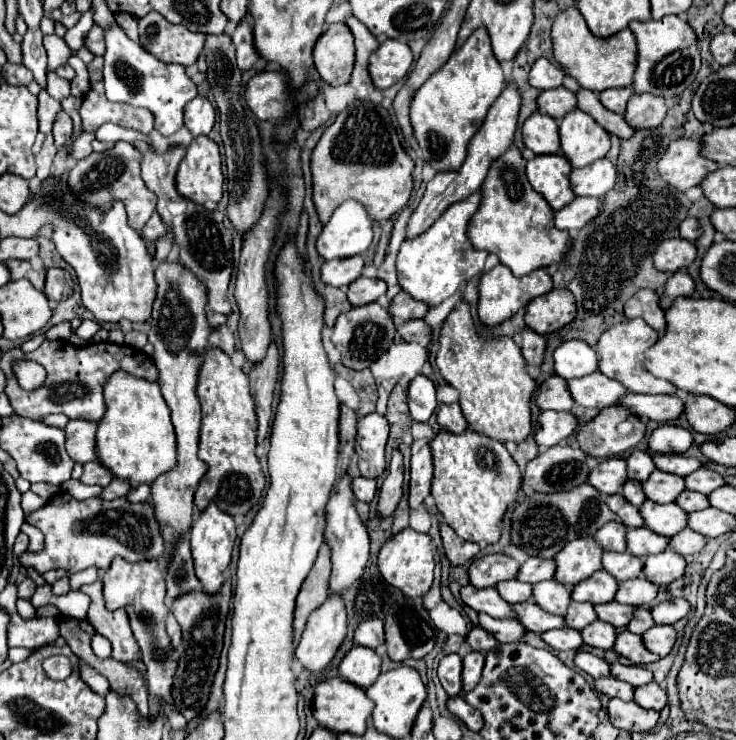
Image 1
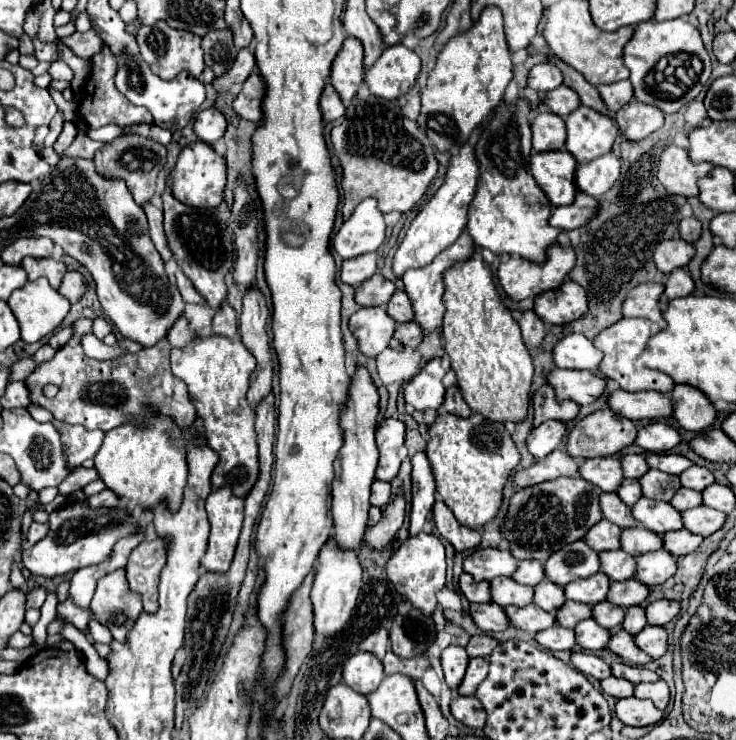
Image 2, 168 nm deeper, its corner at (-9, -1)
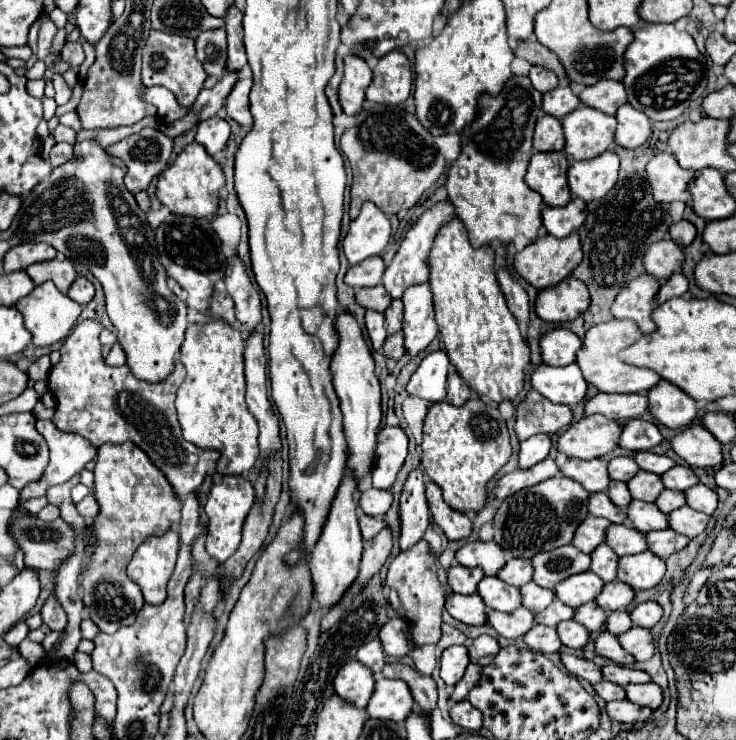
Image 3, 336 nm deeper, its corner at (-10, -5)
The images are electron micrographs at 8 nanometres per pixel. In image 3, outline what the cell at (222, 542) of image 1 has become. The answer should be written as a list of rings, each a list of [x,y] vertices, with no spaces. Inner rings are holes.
[[[225,476],[211,488],[205,504],[205,512],[209,516],[209,532],[207,532],[205,548],[207,548],[207,554],[217,562],[225,562],[239,548],[241,528],[253,500],[255,500],[255,490],[245,476]]]

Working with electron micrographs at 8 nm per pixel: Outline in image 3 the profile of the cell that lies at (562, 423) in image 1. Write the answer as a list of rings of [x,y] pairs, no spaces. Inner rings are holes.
[[[535,434],[527,440],[521,442],[521,452],[519,452],[519,466],[521,468],[531,468],[537,462],[545,460],[551,450],[551,438],[549,434]]]

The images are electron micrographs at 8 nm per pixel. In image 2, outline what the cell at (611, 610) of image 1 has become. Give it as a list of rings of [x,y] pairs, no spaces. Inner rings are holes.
[[[598,602],[592,606],[592,620],[596,620],[602,628],[618,628],[622,624],[622,614],[624,614],[624,608],[620,606],[614,606],[610,602]]]

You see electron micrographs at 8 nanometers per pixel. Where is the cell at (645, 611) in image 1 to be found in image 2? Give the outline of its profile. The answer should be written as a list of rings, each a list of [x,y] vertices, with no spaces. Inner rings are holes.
[[[632,606],[626,608],[626,616],[622,620],[622,630],[630,632],[630,634],[638,634],[644,626],[646,626],[646,618],[644,618],[644,608],[642,606]]]

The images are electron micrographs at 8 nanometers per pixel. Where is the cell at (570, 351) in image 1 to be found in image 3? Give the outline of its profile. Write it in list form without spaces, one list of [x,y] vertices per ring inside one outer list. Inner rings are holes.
[[[557,328],[541,338],[541,356],[549,366],[567,366],[577,360],[577,352],[583,348],[579,336],[569,330]]]

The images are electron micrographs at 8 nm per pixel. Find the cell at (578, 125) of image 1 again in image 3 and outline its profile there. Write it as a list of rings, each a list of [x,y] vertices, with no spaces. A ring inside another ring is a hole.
[[[579,106],[563,120],[565,154],[571,160],[597,158],[613,146],[617,120],[595,108]]]

